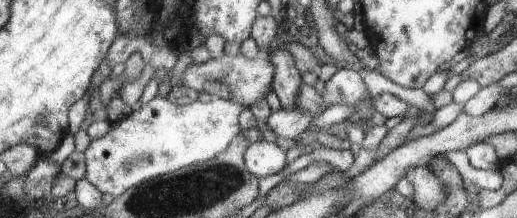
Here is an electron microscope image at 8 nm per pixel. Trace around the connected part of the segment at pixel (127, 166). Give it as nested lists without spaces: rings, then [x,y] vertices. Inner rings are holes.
[[[161,85],[155,98],[129,116],[112,123],[110,131],[103,138],[93,140],[85,151],[88,162],[86,179],[96,185],[100,191],[111,193],[117,198],[147,181],[210,161],[230,148],[233,141],[242,133],[240,115],[245,109],[242,104],[224,98],[214,98],[208,103],[195,100],[191,104],[181,106],[168,99],[166,89]]]

